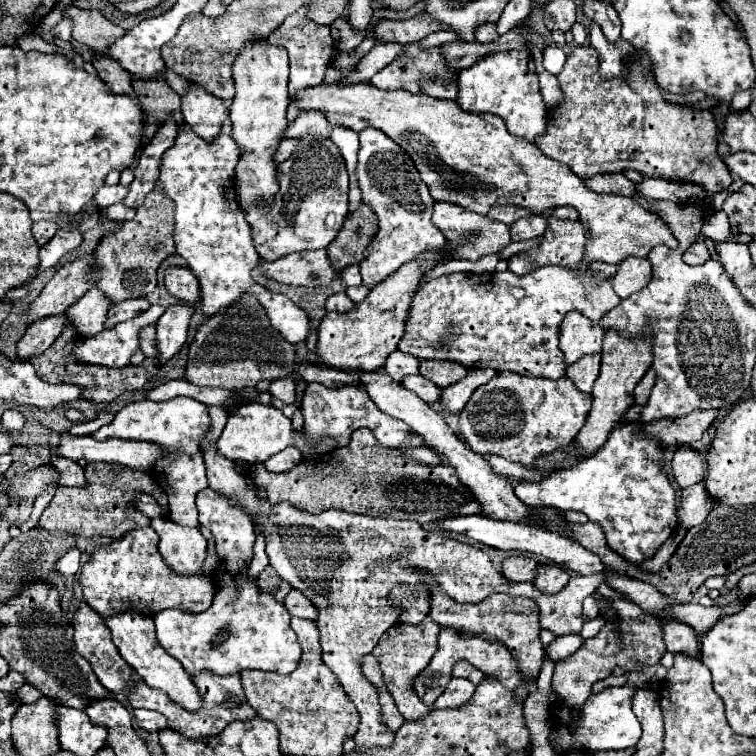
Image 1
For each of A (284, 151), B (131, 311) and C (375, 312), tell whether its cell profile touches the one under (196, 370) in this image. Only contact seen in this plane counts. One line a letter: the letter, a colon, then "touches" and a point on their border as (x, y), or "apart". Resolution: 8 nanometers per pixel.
A: apart
B: apart
C: touches (334, 368)

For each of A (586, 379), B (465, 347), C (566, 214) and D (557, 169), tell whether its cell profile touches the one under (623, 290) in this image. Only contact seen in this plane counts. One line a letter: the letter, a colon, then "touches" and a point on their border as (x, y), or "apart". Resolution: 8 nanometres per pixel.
A: apart
B: touches (614, 290)
C: apart
D: touches (632, 256)

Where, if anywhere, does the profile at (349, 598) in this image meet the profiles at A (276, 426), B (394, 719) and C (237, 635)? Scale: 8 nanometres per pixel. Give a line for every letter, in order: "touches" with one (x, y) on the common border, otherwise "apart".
A: touches (217, 439)
B: touches (381, 712)
C: touches (236, 501)

